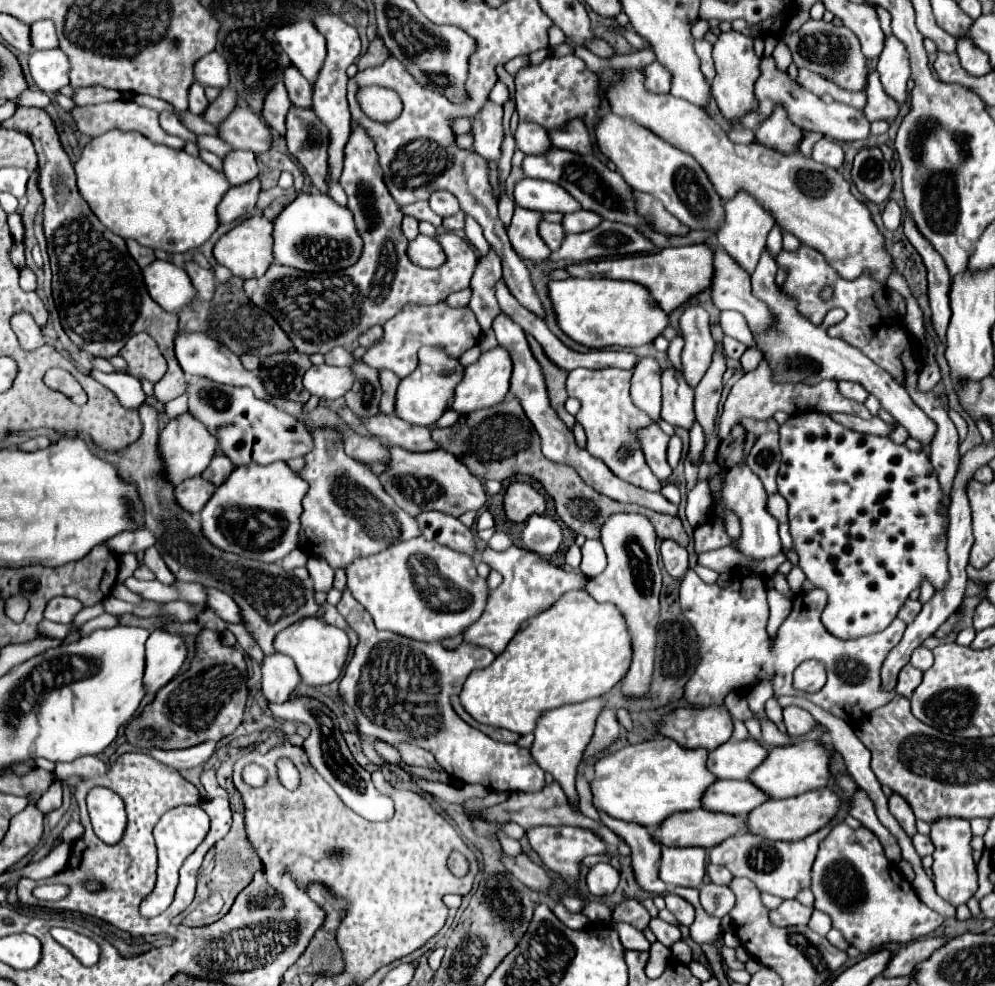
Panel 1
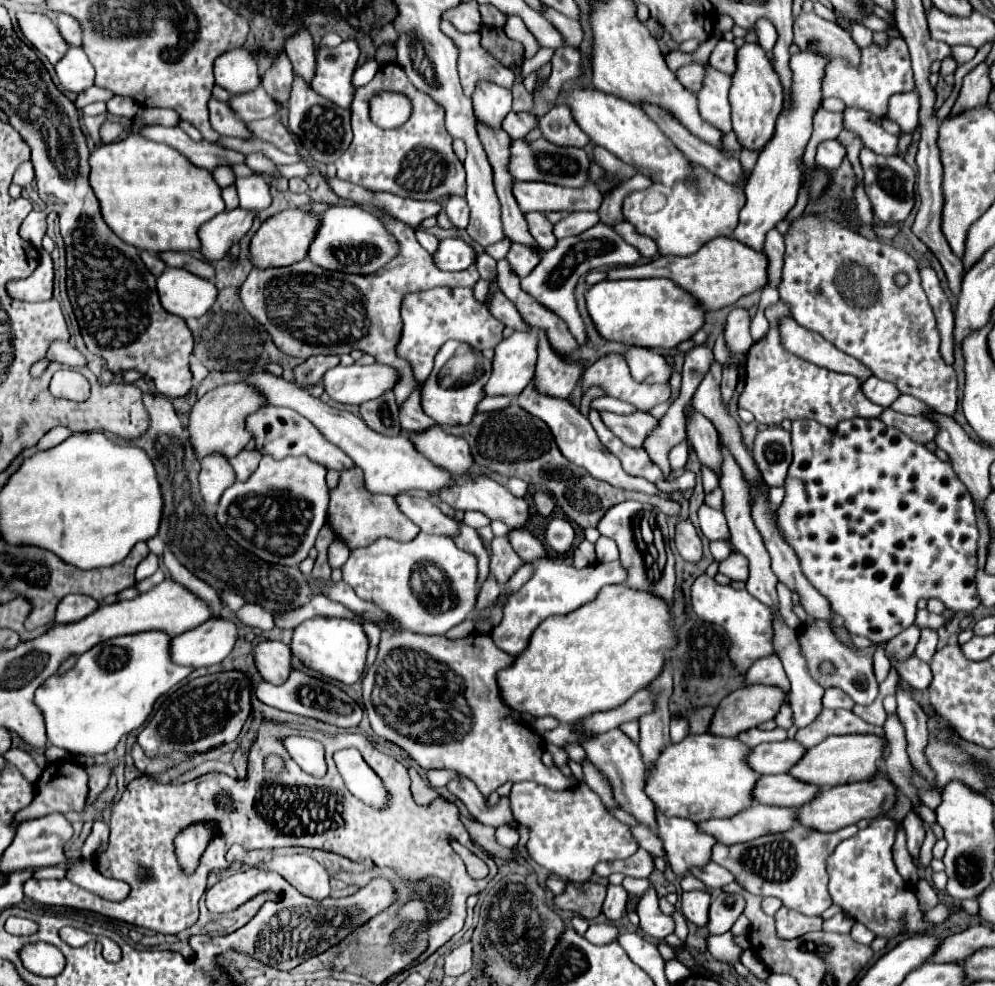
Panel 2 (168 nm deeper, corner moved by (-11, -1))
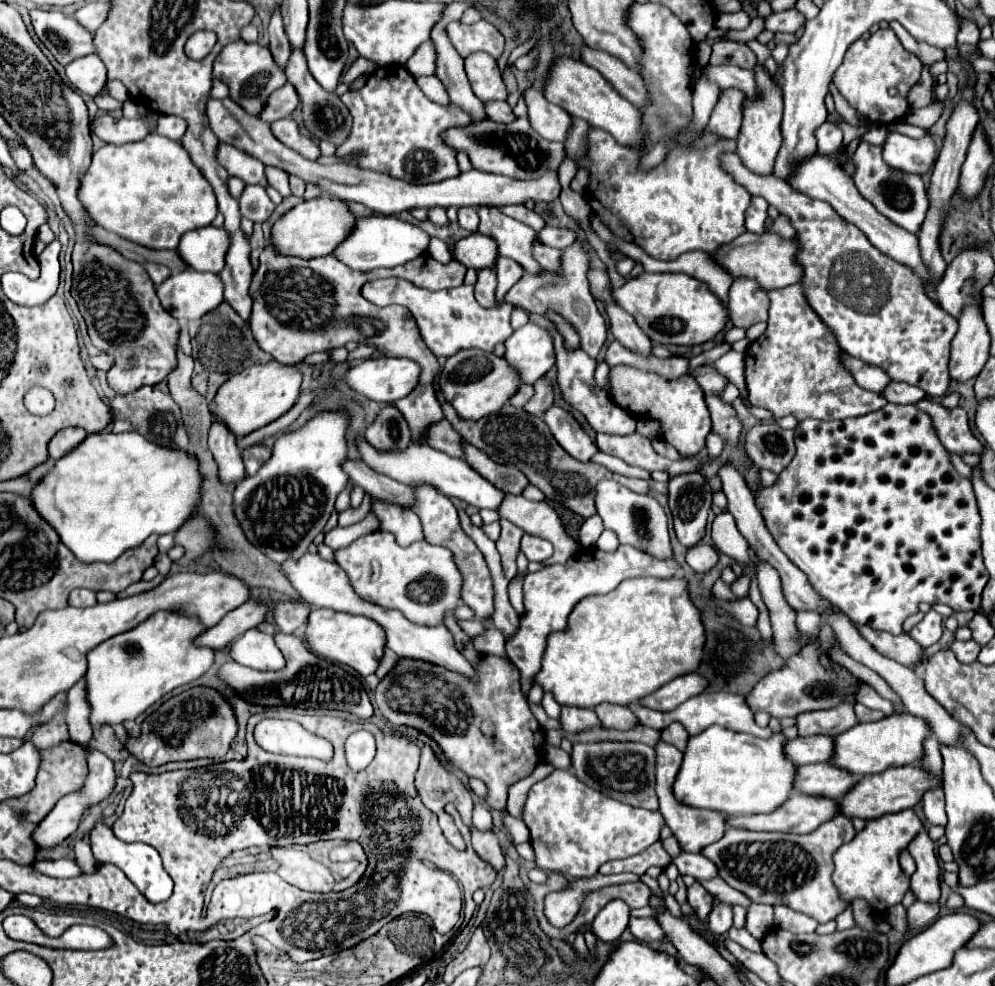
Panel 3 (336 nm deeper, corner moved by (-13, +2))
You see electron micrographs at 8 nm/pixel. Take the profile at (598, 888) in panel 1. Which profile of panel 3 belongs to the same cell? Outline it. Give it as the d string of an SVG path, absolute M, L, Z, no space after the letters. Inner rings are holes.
M613 900L607 904L591 922L591 932L601 938L603 942L611 944L619 940L619 936L625 932L629 922L629 908L621 900Z

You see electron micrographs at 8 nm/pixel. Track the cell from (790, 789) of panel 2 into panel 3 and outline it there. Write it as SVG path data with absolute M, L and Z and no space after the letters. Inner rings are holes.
M807 764L797 770L795 788L809 796L835 796L841 800L849 788L853 788L857 778L835 764Z

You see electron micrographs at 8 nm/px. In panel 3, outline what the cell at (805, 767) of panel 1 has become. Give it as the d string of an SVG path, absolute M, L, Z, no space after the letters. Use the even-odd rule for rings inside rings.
M909 712L891 714L877 722L857 724L851 730L839 734L835 738L833 764L839 768L845 768L847 772L853 772L855 776L875 774L893 766L903 766L903 764L919 764L925 754L923 742L929 736L931 736L931 728L923 718L913 716Z

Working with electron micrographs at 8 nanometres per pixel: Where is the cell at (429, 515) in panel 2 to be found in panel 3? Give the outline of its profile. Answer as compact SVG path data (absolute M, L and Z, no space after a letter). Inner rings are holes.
M347 460L343 466L345 466L347 474L351 476L351 480L355 484L359 484L373 498L379 498L379 500L389 502L389 504L399 504L403 508L411 506L411 488L407 488L405 484L375 472L373 468L369 468L363 462Z

